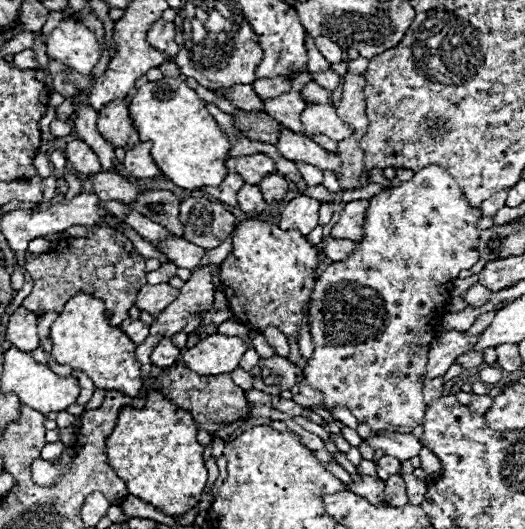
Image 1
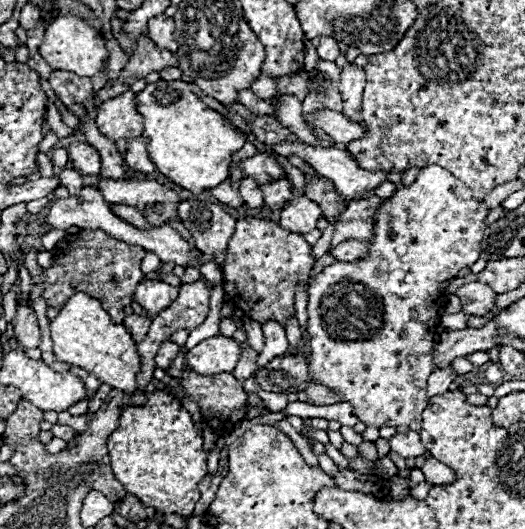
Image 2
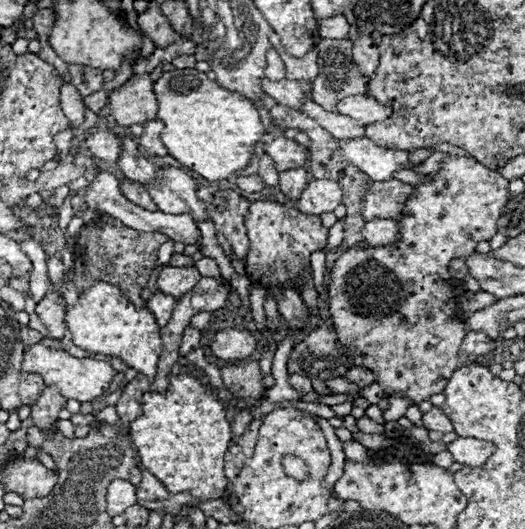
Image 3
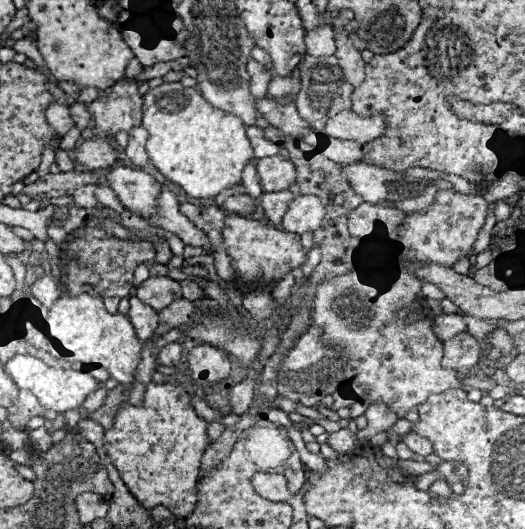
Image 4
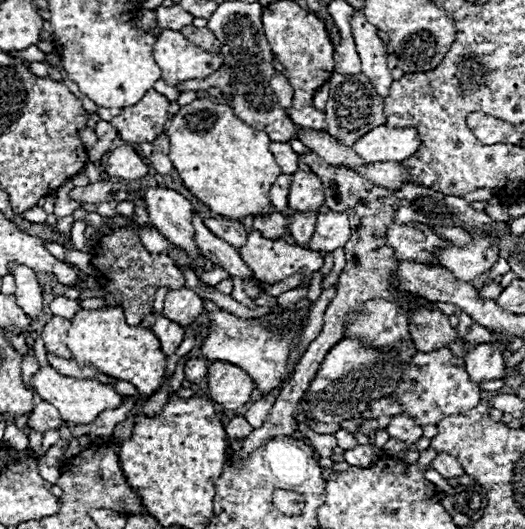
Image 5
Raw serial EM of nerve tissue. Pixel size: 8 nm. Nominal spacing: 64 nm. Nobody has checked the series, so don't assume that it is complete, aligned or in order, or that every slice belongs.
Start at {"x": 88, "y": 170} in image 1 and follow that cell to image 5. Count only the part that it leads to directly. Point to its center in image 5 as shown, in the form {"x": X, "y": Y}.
{"x": 124, "y": 163}

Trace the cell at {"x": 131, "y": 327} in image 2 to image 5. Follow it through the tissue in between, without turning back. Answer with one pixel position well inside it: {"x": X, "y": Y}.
{"x": 170, "y": 334}

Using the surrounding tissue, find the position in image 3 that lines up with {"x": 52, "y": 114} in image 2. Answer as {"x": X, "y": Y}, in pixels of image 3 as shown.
{"x": 67, "y": 104}

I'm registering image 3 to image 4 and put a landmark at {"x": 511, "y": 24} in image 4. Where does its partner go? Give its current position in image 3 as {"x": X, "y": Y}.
{"x": 523, "y": 0}

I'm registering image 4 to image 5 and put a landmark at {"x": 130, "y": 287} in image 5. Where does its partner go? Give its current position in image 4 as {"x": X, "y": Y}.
{"x": 107, "y": 272}

